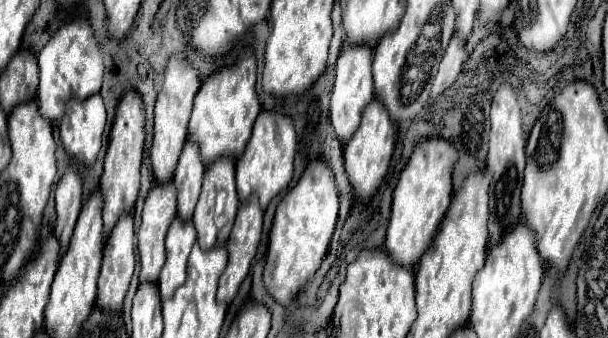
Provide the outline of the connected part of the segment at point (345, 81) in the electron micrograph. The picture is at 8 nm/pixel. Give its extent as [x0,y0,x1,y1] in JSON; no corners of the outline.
[330,46,374,144]

